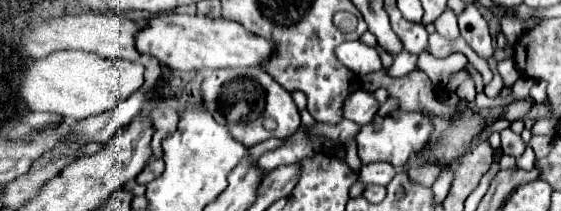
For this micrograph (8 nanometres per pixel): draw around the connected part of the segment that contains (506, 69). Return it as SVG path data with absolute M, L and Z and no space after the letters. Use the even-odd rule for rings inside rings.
M507 59L497 64L497 70L500 74L505 86L512 86L520 77L514 59Z

